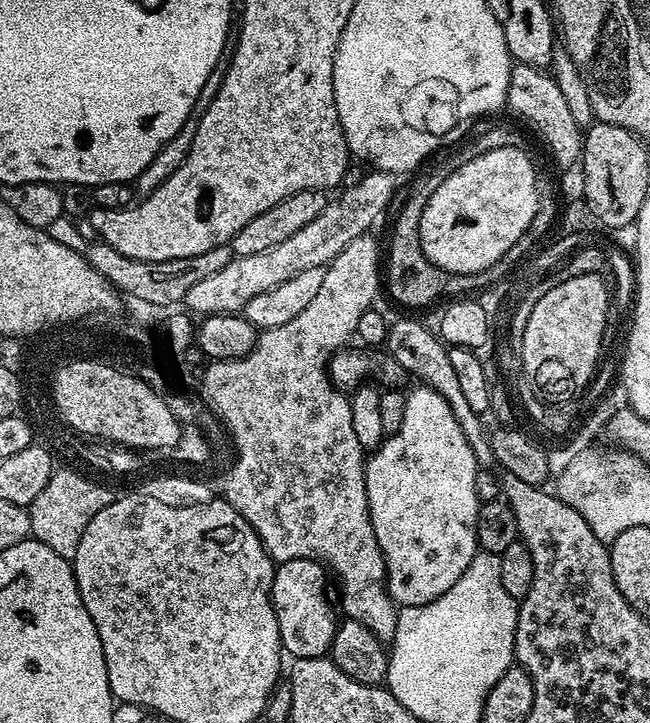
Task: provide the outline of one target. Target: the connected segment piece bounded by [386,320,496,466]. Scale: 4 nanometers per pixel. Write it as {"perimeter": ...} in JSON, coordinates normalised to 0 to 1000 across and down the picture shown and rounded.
{"perimeter":[[[603,443],[597,448],[597,465],[594,472],[595,491],[603,492],[612,501],[612,506],[622,509],[629,521],[634,520],[654,537],[665,537],[698,567],[698,578],[705,589],[711,589],[711,600],[717,600],[717,611],[723,611],[723,622],[729,622],[729,633],[734,643],[757,645],[763,642],[757,610],[752,599],[745,599],[745,586],[740,571],[723,567],[723,560],[717,556],[717,549],[708,538],[705,521],[692,502],[691,477],[677,467],[669,458],[665,459],[646,443]]]}

